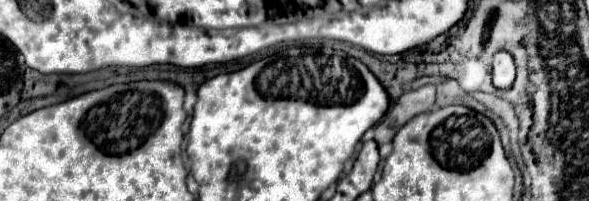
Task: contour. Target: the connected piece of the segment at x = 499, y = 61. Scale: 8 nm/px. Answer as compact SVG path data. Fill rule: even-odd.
M498 51L494 55L492 77L494 77L494 87L498 87L498 89L506 89L512 85L514 77L516 77L516 67L514 67L514 59L508 51Z

